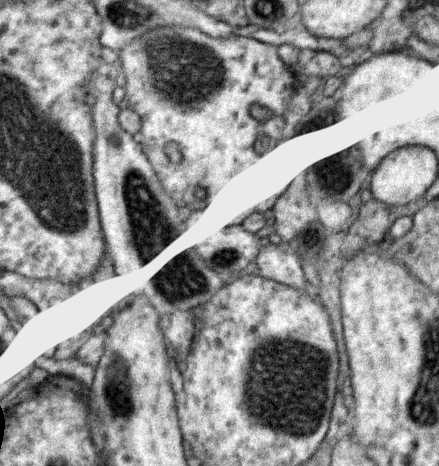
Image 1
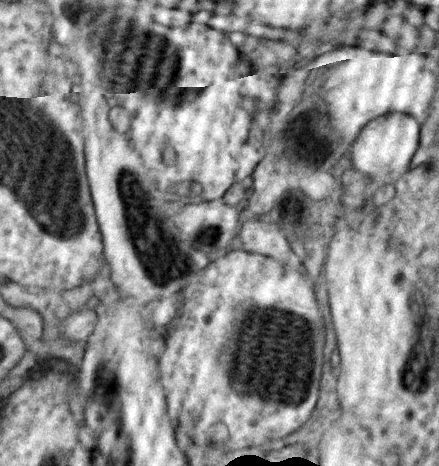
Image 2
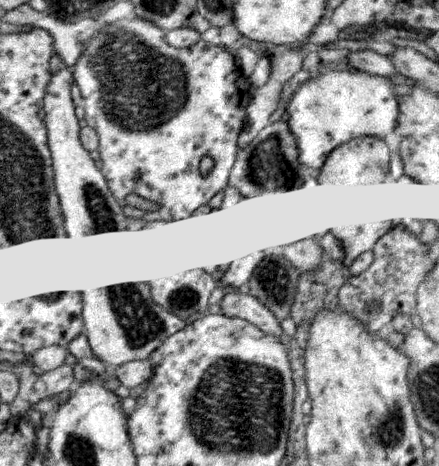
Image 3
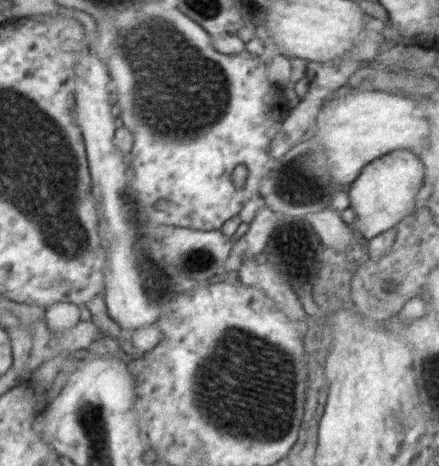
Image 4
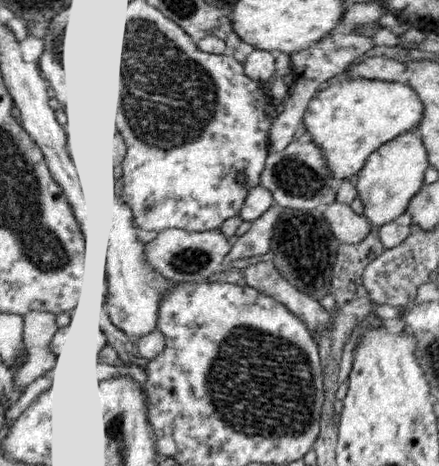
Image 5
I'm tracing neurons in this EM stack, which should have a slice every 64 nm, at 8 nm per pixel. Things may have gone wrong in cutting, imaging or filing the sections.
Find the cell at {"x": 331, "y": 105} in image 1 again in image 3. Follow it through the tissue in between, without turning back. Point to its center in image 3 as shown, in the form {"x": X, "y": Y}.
{"x": 266, "y": 170}

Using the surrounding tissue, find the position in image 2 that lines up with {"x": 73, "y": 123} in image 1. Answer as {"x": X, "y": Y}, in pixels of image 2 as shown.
{"x": 66, "y": 123}

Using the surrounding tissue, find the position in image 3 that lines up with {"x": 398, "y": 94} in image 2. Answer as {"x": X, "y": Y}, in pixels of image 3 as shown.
{"x": 371, "y": 119}

